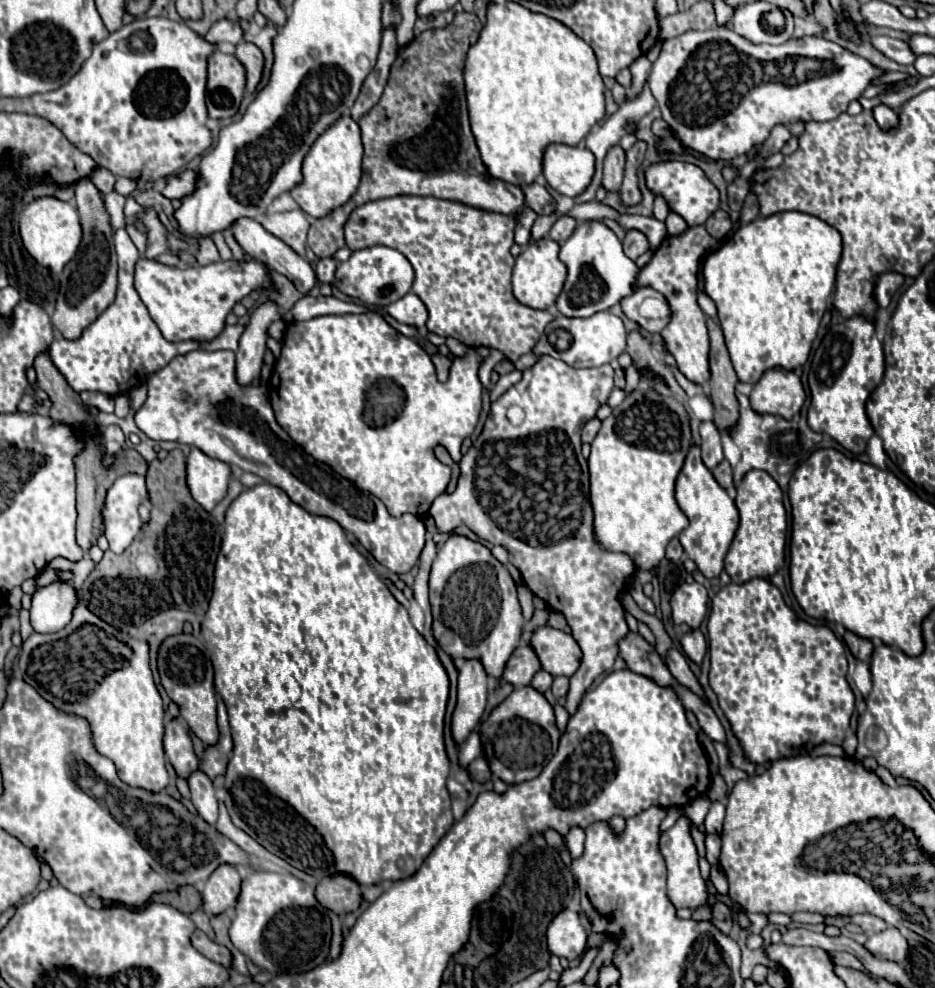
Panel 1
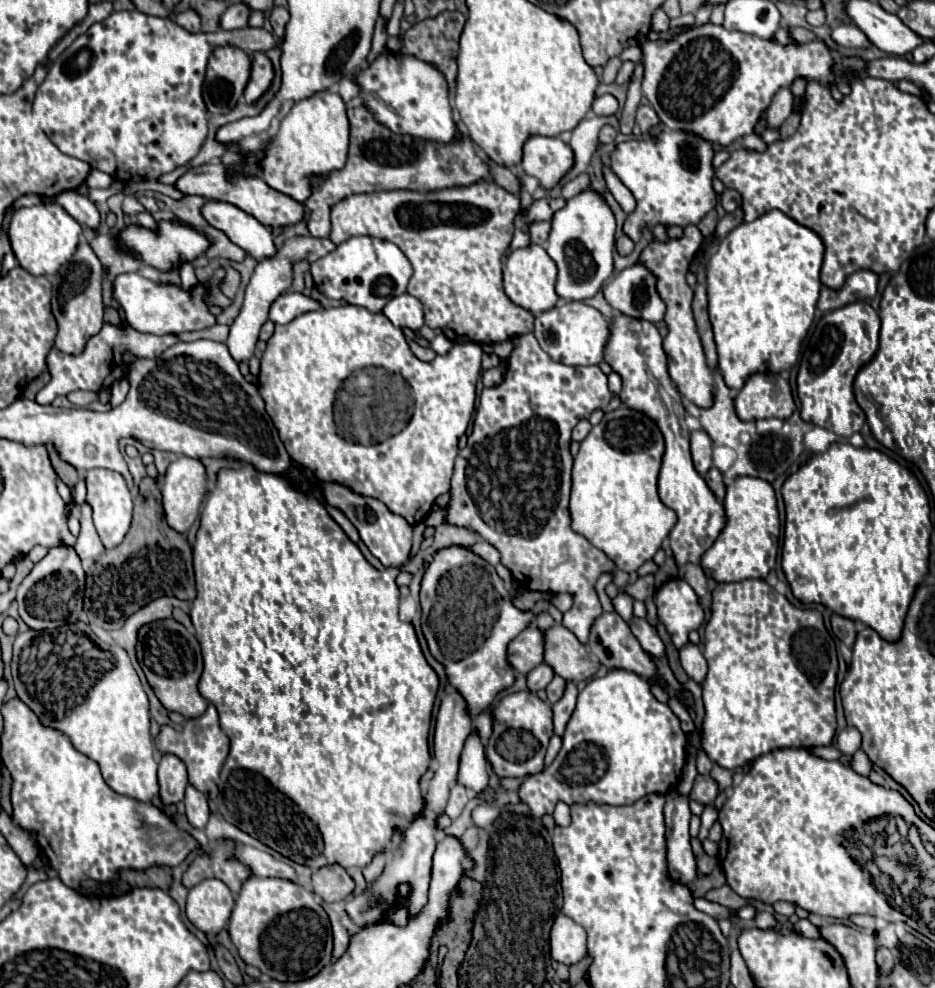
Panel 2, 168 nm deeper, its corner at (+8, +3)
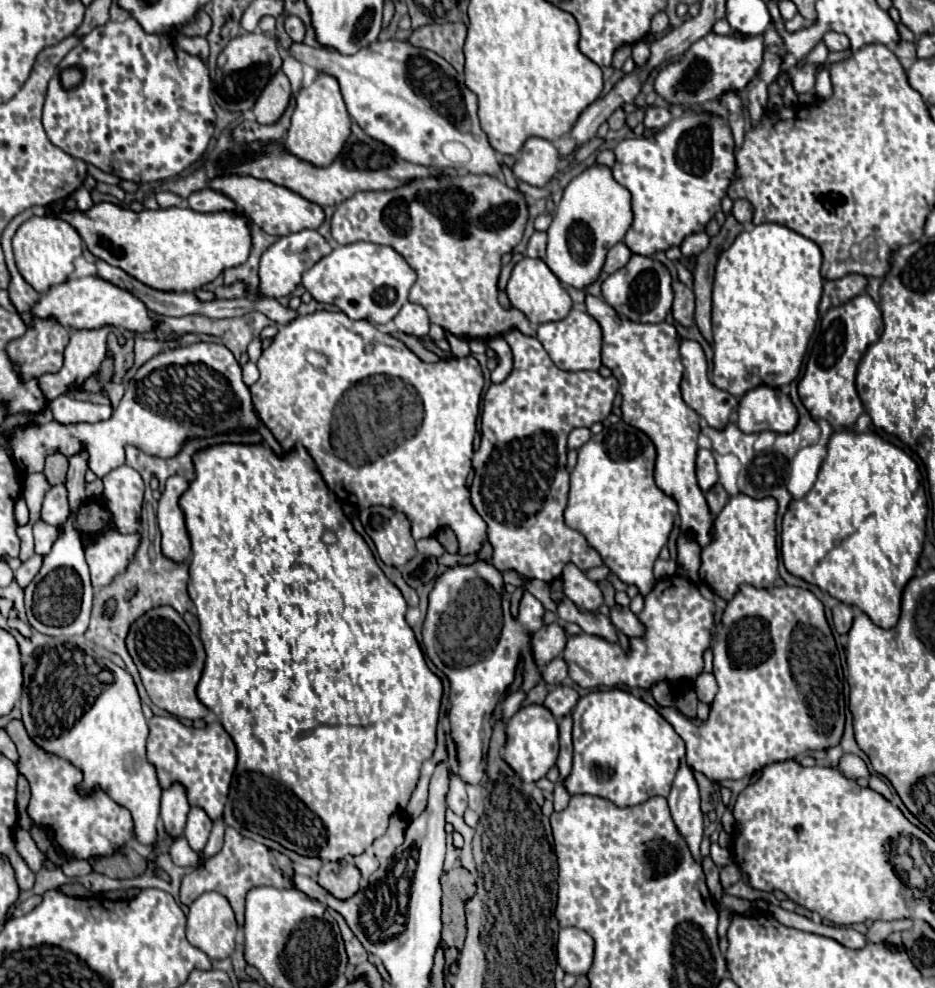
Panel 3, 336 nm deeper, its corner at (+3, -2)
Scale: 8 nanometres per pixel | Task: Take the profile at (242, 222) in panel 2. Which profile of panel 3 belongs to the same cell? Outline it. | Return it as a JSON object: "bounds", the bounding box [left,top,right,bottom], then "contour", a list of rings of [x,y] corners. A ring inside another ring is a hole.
{"bounds":[187,188,237,212],"contour":[[[203,188],[197,192],[191,192],[187,198],[187,204],[191,210],[197,212],[213,212],[213,210],[237,210],[235,202],[227,198],[223,192],[213,188]]]}

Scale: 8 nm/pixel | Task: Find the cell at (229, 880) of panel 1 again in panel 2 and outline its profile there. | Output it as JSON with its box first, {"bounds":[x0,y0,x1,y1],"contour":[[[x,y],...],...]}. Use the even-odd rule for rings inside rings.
{"bounds":[186,879,232,935],"contour":[[[204,879],[188,891],[186,915],[200,931],[216,935],[226,927],[232,907],[232,891],[220,879]]]}

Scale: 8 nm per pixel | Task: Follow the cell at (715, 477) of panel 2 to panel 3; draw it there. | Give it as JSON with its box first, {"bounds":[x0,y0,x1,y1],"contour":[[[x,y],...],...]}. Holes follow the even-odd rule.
{"bounds":[705,484,729,516],"contour":[[[715,484],[715,486],[705,494],[707,506],[709,506],[709,510],[711,510],[713,516],[717,516],[717,514],[723,510],[727,498],[729,498],[729,496],[727,496],[727,492],[725,492],[725,488],[723,488],[721,484]]]}

